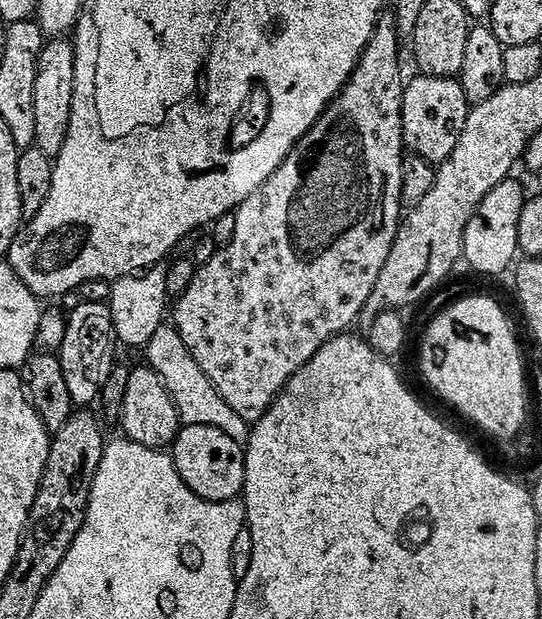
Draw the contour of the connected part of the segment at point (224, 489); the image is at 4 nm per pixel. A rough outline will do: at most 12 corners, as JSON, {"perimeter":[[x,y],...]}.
{"perimeter":[[210,425],[181,426],[170,454],[198,497],[233,502],[244,452]]}

